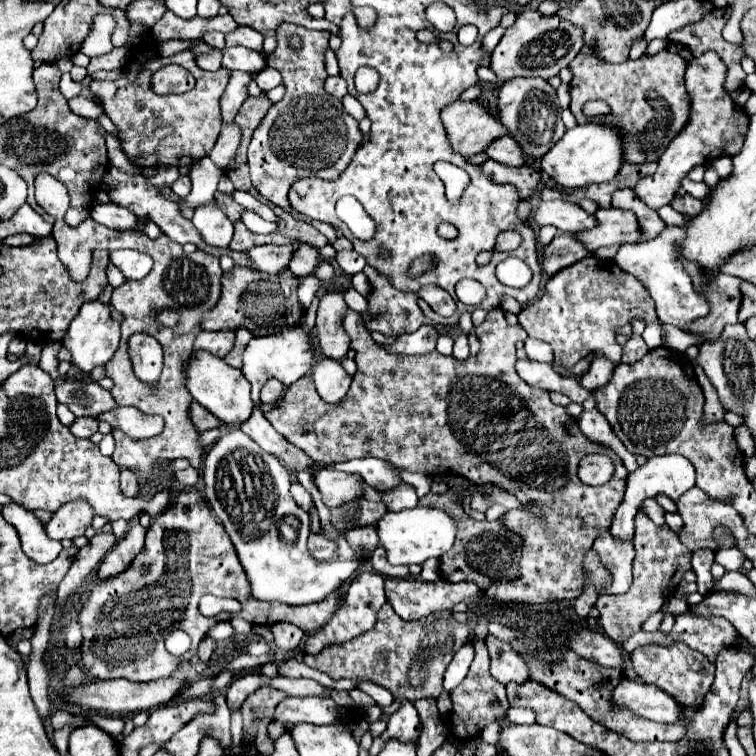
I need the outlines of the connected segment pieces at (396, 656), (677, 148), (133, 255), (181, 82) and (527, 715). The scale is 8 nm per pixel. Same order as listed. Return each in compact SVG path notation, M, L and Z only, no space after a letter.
M388 603L378 611L378 621L376 625L366 631L364 635L344 643L344 645L330 645L326 647L320 655L306 655L304 663L310 665L312 669L324 671L333 680L339 679L372 679L374 683L386 687L396 699L408 699L416 701L422 697L438 697L442 693L442 677L446 667L450 665L454 653L468 641L468 627L460 625L454 617L452 611L440 611L440 615L428 615L428 619L414 619L414 621L404 621L398 619L396 611L388 607Z
M706 51L700 57L694 57L688 63L686 69L686 87L688 87L688 95L692 97L692 113L690 113L690 121L684 127L684 131L680 135L676 135L676 139L672 139L672 143L668 145L668 149L662 155L662 161L658 163L658 171L654 175L642 177L638 179L634 193L650 207L650 209L658 209L668 205L676 191L680 189L680 181L688 175L688 171L696 165L706 165L722 155L738 155L740 147L744 143L744 135L748 131L748 113L736 105L730 97L728 91L724 91L724 79L726 79L726 67L724 61L714 53L714 51Z
M112 251L110 253L112 263L124 273L124 277L128 281L136 281L136 279L144 279L152 267L152 259L146 253L140 251Z
M168 65L152 75L151 89L157 94L182 94L194 87L194 77L180 65Z
M512 707L508 711L508 721L510 723L528 723L528 725L532 725L532 723L536 723L536 715L528 707Z

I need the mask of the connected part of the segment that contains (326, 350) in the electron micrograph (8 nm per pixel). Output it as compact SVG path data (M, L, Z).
M340 289L326 291L318 305L314 337L316 337L316 345L320 353L336 361L344 359L350 349L348 335L342 329L344 315L346 315L344 293Z

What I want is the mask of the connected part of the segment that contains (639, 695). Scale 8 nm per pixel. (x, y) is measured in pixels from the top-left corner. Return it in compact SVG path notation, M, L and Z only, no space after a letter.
M622 681L614 691L614 701L626 705L636 715L660 723L676 723L686 717L686 711L676 707L676 701L656 685L642 681Z

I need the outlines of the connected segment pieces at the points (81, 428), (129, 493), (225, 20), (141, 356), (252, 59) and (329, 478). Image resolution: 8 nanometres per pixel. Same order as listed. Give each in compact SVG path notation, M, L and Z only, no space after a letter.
M78 417L72 425L70 425L70 431L80 437L80 439L88 439L92 433L98 431L98 419L94 417Z
M122 469L122 475L120 475L120 489L122 489L122 493L126 497L134 497L140 491L138 485L140 485L138 475L132 473L132 471L128 471L128 469Z
M216 15L212 19L206 19L206 31L222 31L222 33L230 33L234 31L238 25L230 15Z
M146 333L132 335L128 341L128 353L134 365L134 373L142 381L158 381L162 371L162 347L154 337Z
M224 47L222 49L222 67L226 69L238 69L238 71L262 71L264 57L258 51L246 49L246 47Z
M322 469L318 475L314 475L314 485L318 487L326 507L338 507L344 501L350 501L362 495L360 475Z

